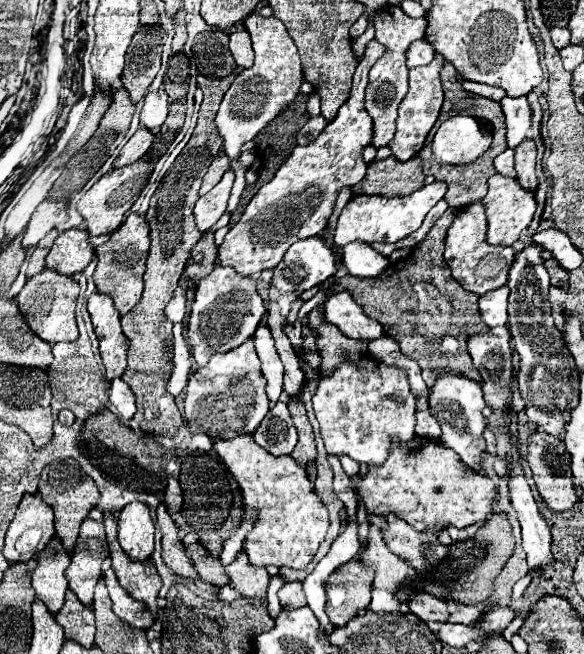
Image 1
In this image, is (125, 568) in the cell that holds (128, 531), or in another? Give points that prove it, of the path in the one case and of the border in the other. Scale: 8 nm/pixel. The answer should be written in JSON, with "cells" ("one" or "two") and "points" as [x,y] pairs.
{"cells":"two","points":[[117,515],[118,540],[121,544],[121,547],[123,548],[123,551],[125,551],[126,556],[129,556],[131,559],[137,561],[149,560]]}

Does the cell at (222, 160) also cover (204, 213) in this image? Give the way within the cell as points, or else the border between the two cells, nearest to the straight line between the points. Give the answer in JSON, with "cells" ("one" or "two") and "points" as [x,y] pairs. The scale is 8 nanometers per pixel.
{"cells":"two","points":[[200,196],[209,193],[231,168]]}

